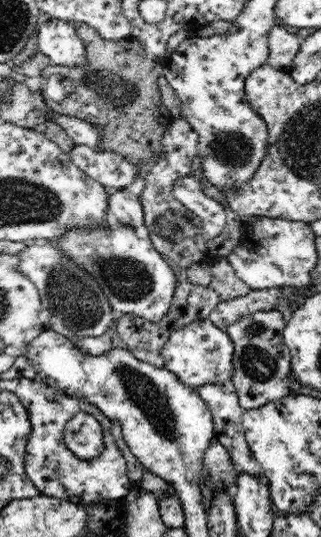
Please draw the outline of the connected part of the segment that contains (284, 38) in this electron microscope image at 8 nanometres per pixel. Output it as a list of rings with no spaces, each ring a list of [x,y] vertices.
[[[278,23],[269,30],[267,39],[269,55],[266,63],[276,70],[288,70],[301,46],[300,38],[298,38],[296,32]]]

